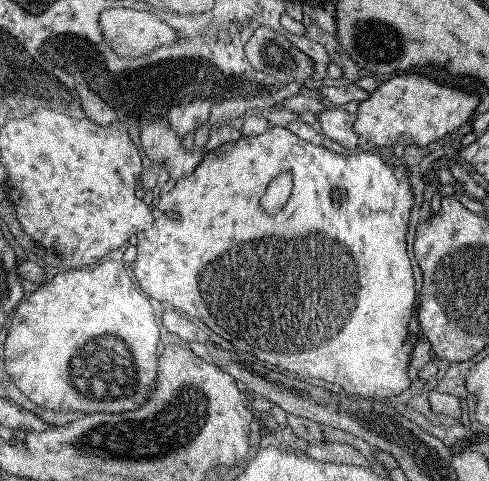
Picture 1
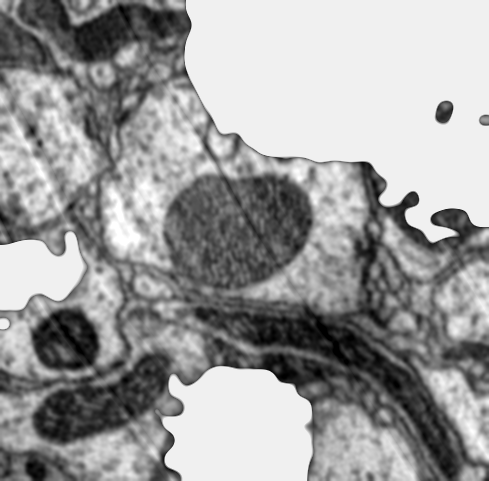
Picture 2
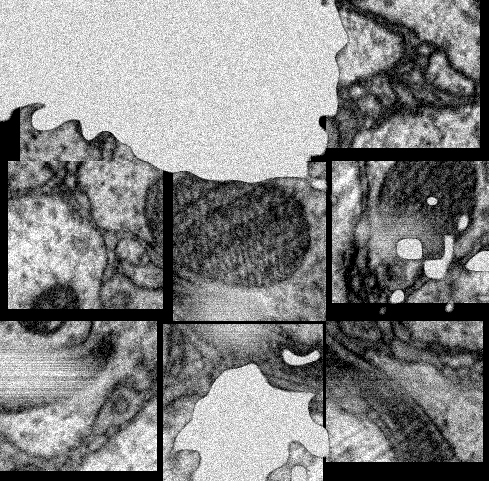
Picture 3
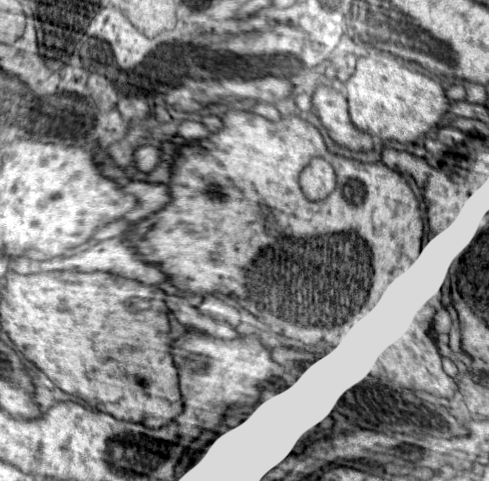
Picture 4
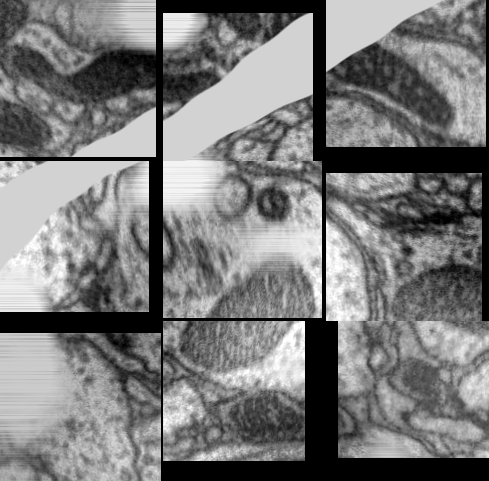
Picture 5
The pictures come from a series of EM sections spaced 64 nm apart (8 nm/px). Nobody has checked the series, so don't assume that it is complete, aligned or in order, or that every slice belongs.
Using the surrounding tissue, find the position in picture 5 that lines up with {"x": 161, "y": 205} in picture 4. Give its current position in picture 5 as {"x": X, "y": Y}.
{"x": 116, "y": 252}

